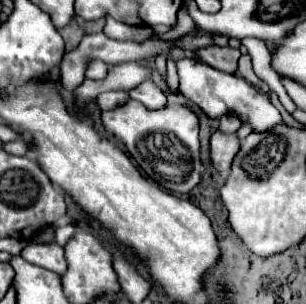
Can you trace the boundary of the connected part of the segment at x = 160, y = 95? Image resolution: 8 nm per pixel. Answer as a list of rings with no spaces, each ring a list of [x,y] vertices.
[[[145,79],[139,87],[133,87],[129,91],[129,97],[137,99],[137,101],[141,101],[145,105],[149,105],[149,109],[161,109],[163,105],[167,105],[165,93],[151,79]]]

